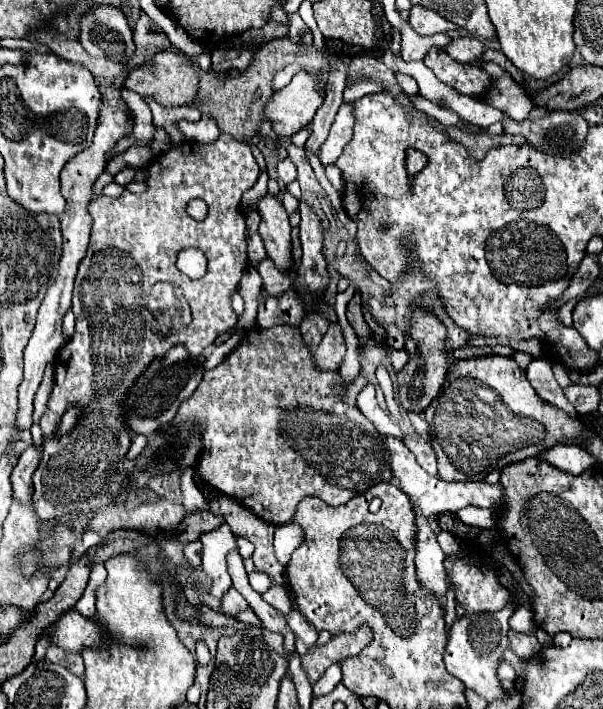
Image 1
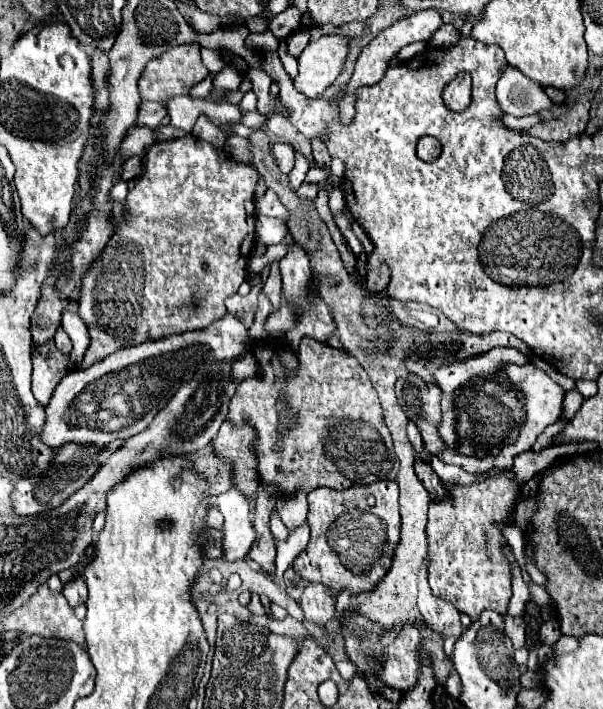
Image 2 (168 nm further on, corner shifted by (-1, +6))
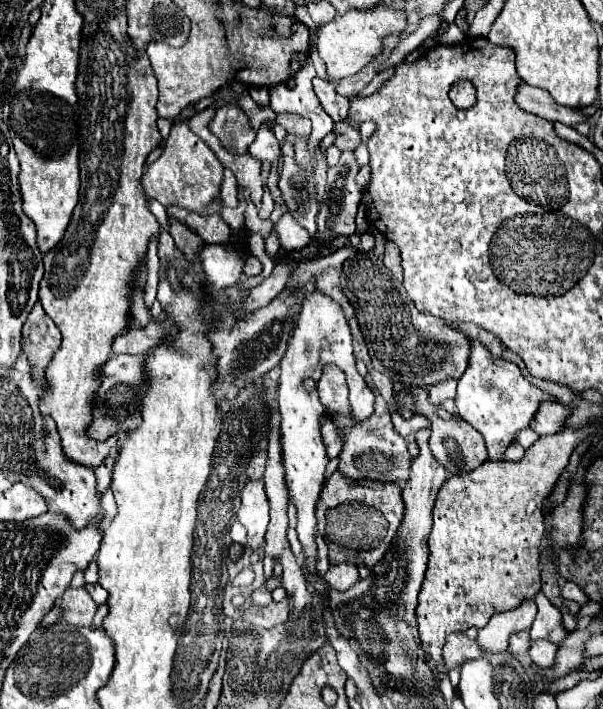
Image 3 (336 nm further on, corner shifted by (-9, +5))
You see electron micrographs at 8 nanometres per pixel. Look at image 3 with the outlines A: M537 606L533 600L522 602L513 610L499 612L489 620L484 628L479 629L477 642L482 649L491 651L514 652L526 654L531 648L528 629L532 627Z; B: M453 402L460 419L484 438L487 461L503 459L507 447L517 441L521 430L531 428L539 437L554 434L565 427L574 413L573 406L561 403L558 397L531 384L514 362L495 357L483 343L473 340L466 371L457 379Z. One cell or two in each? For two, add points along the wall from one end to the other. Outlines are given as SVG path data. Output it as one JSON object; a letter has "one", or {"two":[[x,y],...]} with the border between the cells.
{"A":{"two":[[527,629],[514,631],[508,637],[509,648]]},"B":{"two":[[559,401],[545,402],[533,416],[530,422],[531,427]]}}

